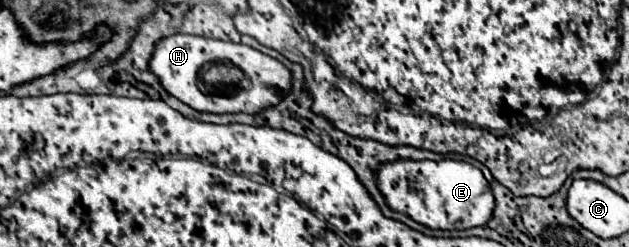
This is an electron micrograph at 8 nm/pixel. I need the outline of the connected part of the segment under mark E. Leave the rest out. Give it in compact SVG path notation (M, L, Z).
M395 160L377 168L377 188L389 208L403 212L415 222L439 230L465 230L483 226L493 214L493 192L483 172L457 160Z

